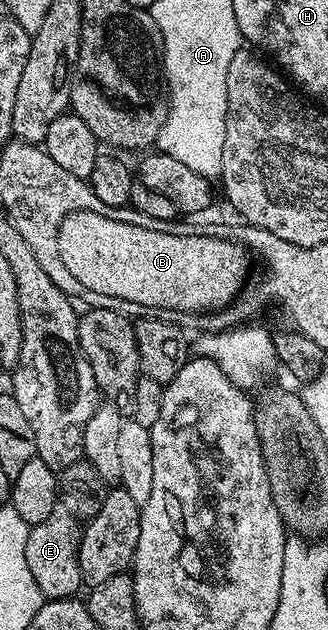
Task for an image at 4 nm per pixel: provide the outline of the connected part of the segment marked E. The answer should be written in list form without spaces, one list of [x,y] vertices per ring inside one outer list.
[[[58,505],[39,525],[30,527],[25,546],[27,569],[31,569],[31,577],[35,577],[35,585],[39,585],[46,600],[72,599],[83,587],[79,569],[82,530],[82,524],[63,505]]]

